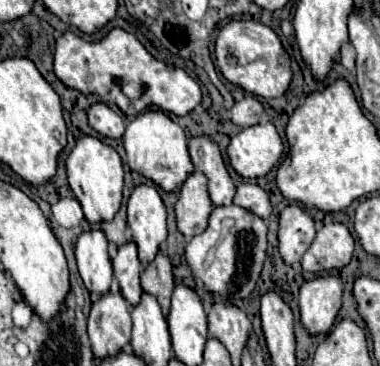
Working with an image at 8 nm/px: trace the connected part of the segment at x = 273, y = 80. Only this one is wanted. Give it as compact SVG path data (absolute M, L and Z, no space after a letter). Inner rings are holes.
M232 20L225 24L215 40L215 58L221 74L245 92L261 98L279 98L291 82L291 60L281 46L279 36L265 24L254 20Z

